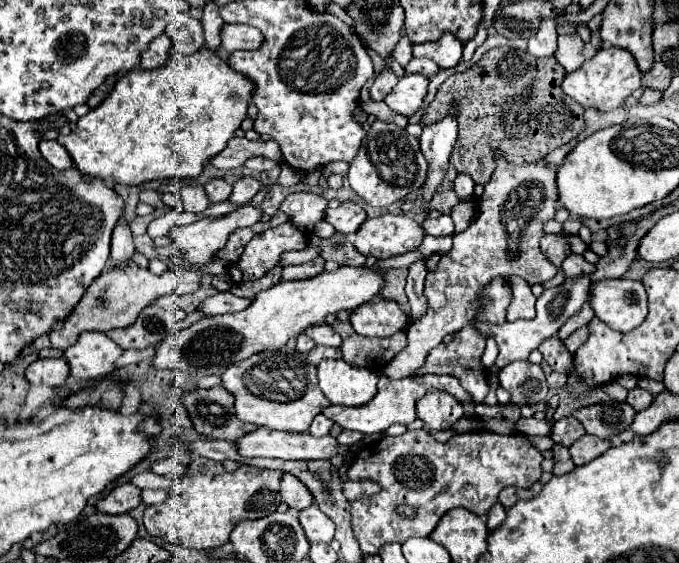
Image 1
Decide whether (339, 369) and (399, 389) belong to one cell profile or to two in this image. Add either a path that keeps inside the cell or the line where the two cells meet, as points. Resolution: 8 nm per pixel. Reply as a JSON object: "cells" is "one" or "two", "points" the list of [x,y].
{"cells":"two","points":[[330,405],[357,407],[363,406],[363,404],[368,404],[375,397],[375,394],[377,394],[378,392],[377,384],[379,374]]}

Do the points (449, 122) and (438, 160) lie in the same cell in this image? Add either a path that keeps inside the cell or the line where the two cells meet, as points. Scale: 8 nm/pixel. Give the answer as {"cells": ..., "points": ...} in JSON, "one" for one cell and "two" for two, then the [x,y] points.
{"cells":"one","points":[[438,141]]}

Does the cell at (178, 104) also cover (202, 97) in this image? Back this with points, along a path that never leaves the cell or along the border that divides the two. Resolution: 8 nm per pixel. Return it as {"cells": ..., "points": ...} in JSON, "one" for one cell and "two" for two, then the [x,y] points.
{"cells":"one","points":[[191,102]]}

